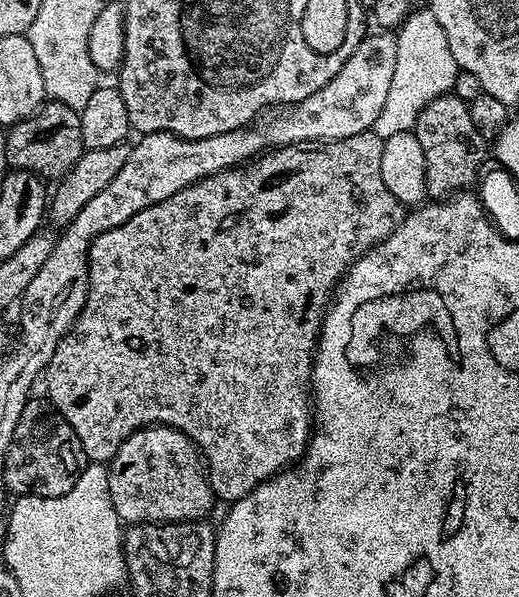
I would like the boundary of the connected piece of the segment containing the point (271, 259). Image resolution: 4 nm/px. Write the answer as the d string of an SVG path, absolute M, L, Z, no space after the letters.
M374 130L362 132L361 134L353 134L353 138L306 140L300 144L285 144L282 148L277 148L260 155L250 166L240 166L225 172L218 172L216 176L207 176L204 180L197 181L193 186L189 186L185 190L173 194L173 198L165 198L165 202L157 202L157 206L149 206L145 210L141 210L141 214L133 214L133 218L129 218L129 222L125 222L121 226L117 226L113 230L101 234L91 243L91 249L89 250L89 286L87 287L85 306L81 310L79 317L75 319L75 325L65 334L65 338L61 338L57 350L53 350L53 358L47 363L45 369L45 377L47 376L46 399L65 418L65 422L69 422L69 426L73 426L73 431L77 433L77 438L81 438L81 450L85 450L88 461L111 461L114 455L117 454L117 450L121 444L139 428L147 428L151 425L163 425L175 428L181 434L187 435L202 453L202 458L205 461L207 480L211 484L214 495L220 501L223 499L227 500L226 502L234 502L245 498L245 494L252 492L260 482L270 480L275 473L284 471L284 469L294 465L302 457L303 453L307 451L308 444L311 443L313 431L311 367L315 364L315 349L319 343L319 333L323 326L323 318L326 316L328 307L333 299L333 293L339 287L340 280L346 276L351 265L359 257L365 255L370 248L375 248L385 238L389 238L389 234L393 234L393 230L405 215L404 206L389 192L388 187L381 180L382 144L383 139Z

